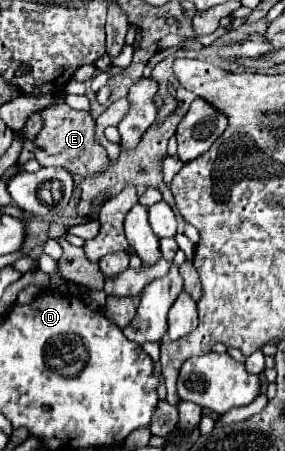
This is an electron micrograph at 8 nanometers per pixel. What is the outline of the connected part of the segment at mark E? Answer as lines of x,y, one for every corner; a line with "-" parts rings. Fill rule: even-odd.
61,103
47,107
43,113
45,125
35,139
35,159
41,167
63,167
71,175
99,175
109,167
109,157
103,145
95,143
95,121
85,111
75,111

